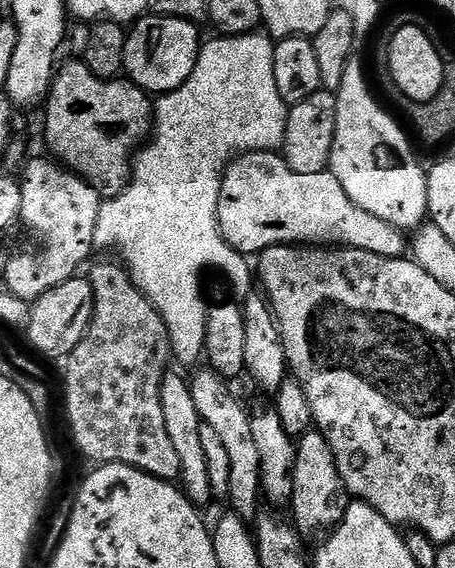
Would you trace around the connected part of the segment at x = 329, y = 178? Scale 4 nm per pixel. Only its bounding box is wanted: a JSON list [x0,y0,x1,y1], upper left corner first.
[217,147,407,257]

